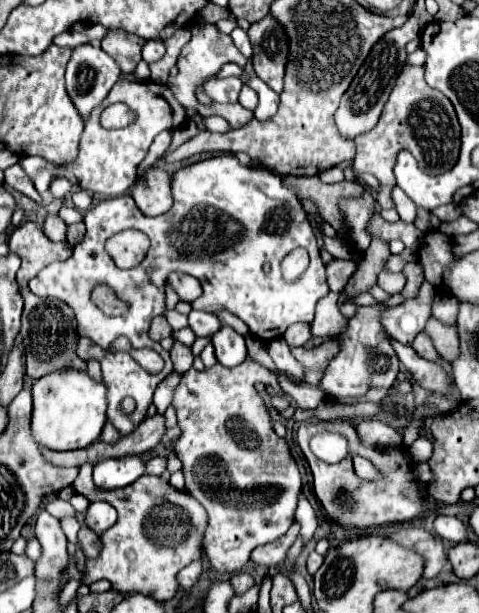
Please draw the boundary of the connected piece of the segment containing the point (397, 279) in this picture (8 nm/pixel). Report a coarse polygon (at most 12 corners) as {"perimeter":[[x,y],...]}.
{"perimeter":[[381,271],[377,283],[395,295],[405,287],[403,273]]}

